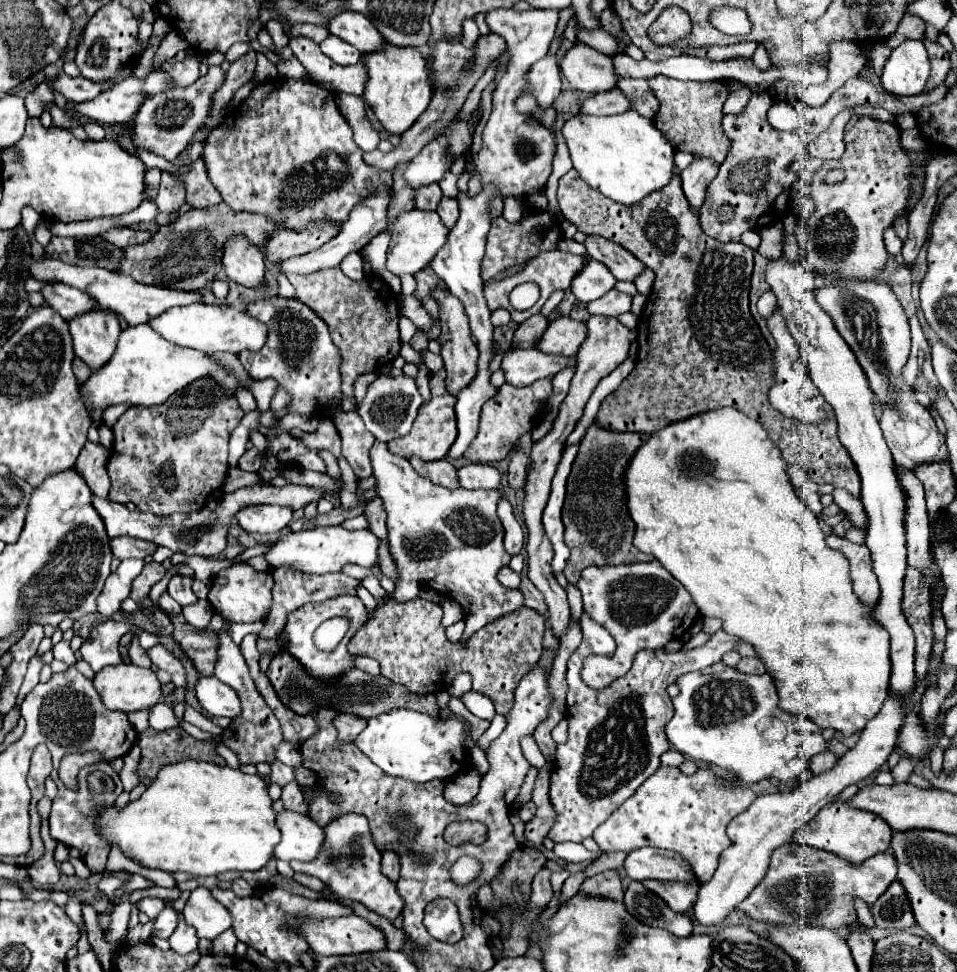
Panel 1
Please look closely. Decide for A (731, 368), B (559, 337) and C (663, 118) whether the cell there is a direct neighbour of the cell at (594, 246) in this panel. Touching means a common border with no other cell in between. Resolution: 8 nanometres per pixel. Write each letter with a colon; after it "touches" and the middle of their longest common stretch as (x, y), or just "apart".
A: touches (620, 245)
B: apart
C: apart

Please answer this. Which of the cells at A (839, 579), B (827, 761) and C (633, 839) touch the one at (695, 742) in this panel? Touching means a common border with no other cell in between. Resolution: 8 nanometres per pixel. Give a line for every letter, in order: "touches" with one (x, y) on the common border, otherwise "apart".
A: touches (788, 712)
B: touches (815, 755)
C: touches (743, 783)

